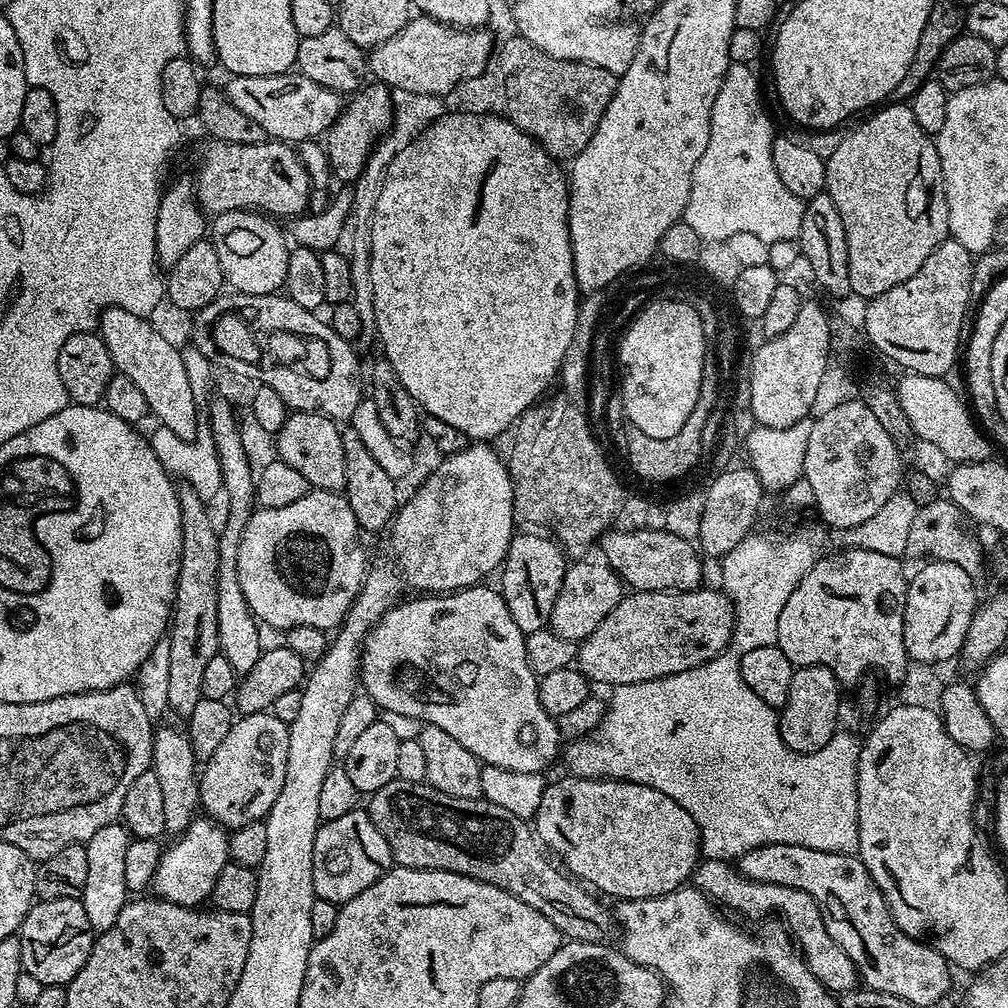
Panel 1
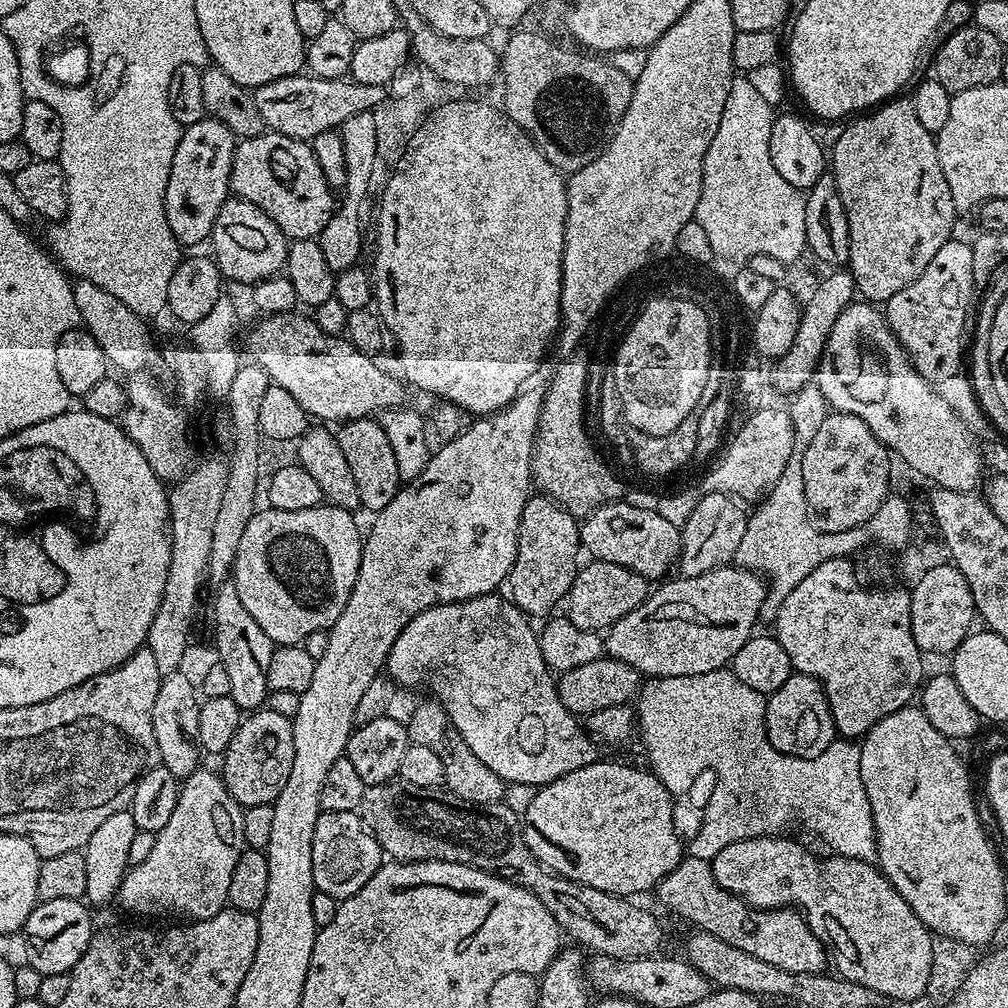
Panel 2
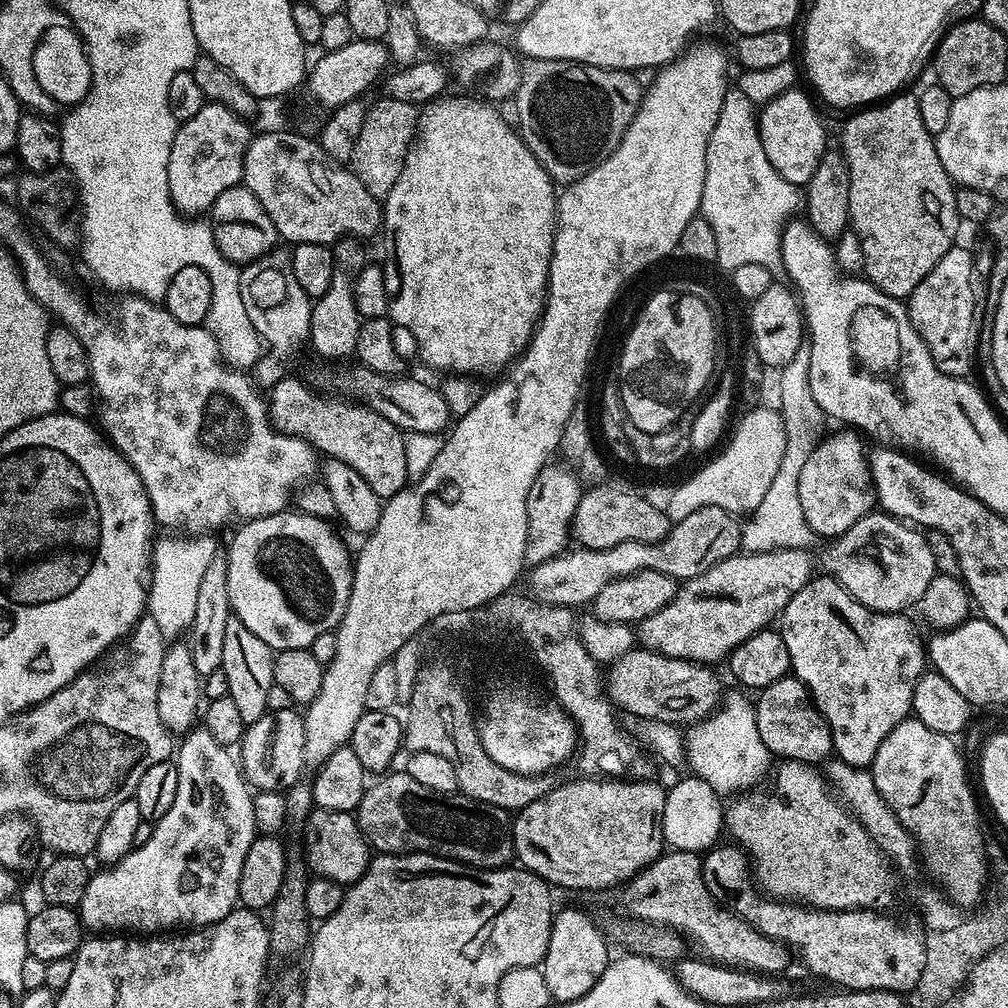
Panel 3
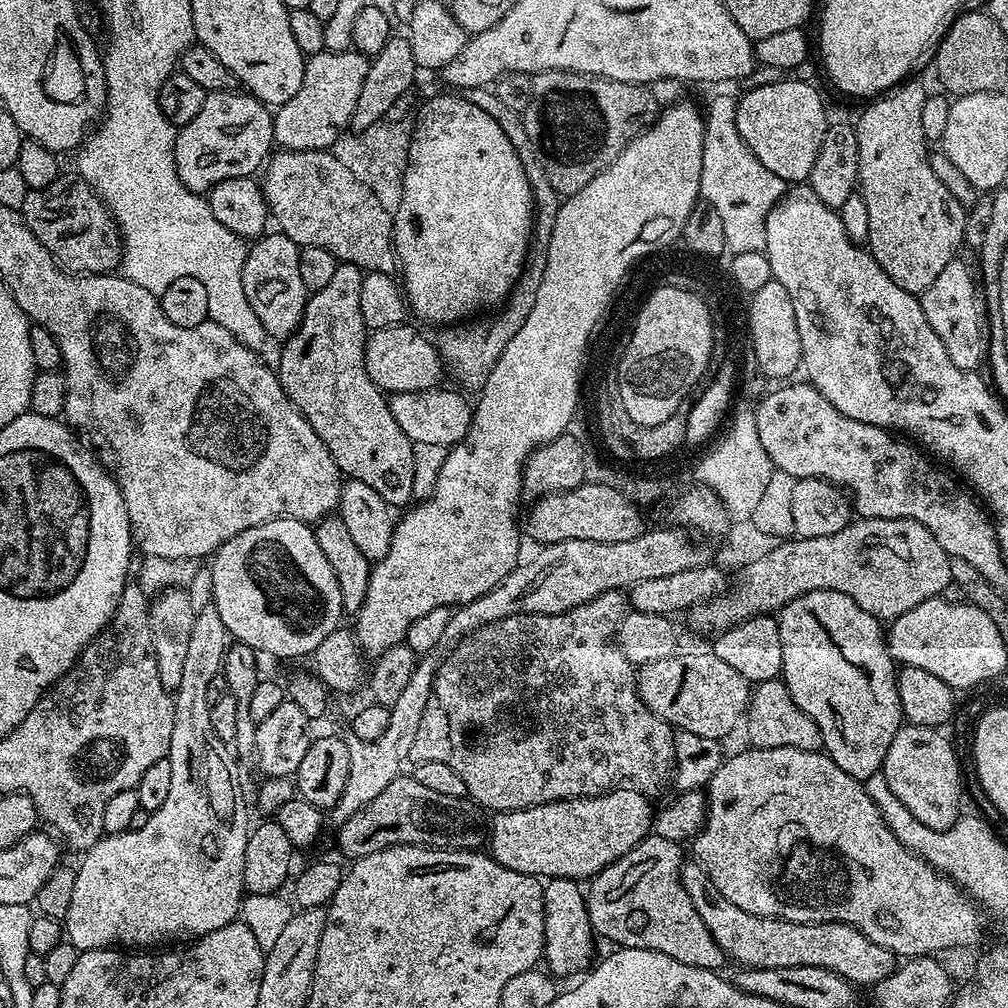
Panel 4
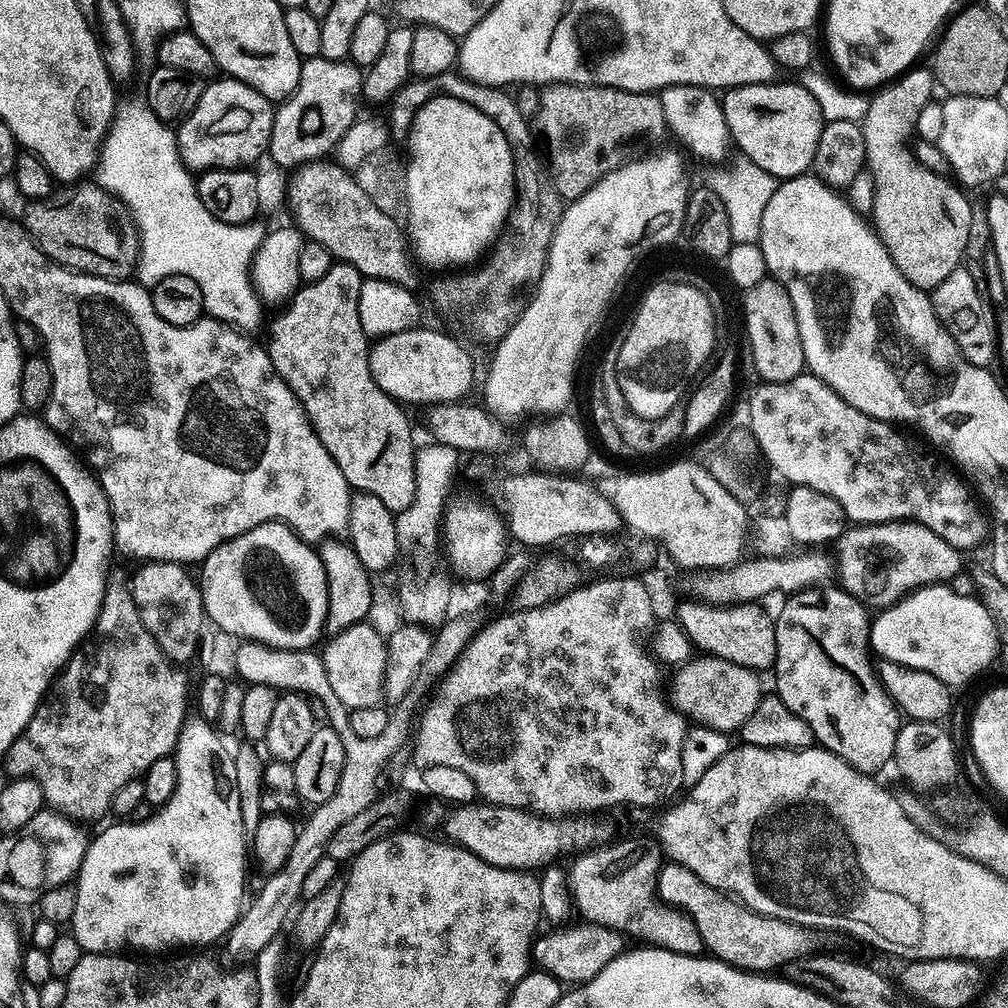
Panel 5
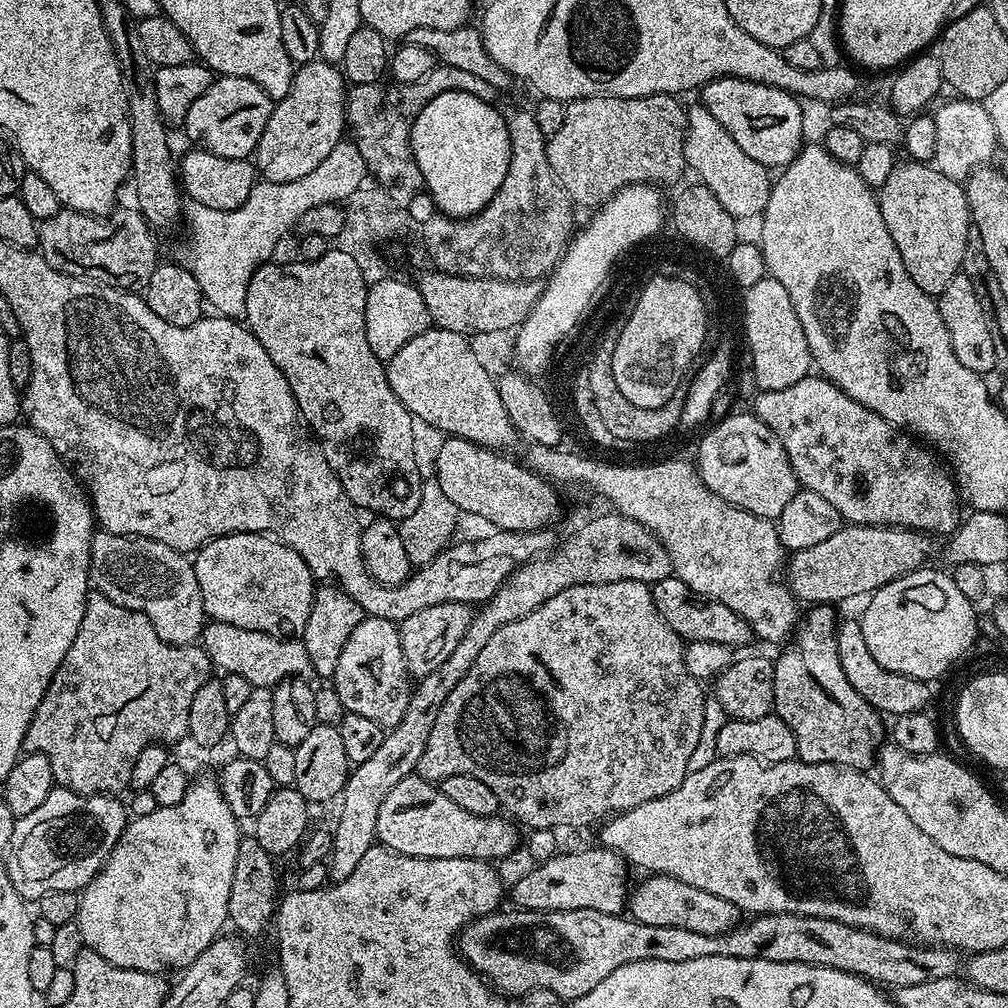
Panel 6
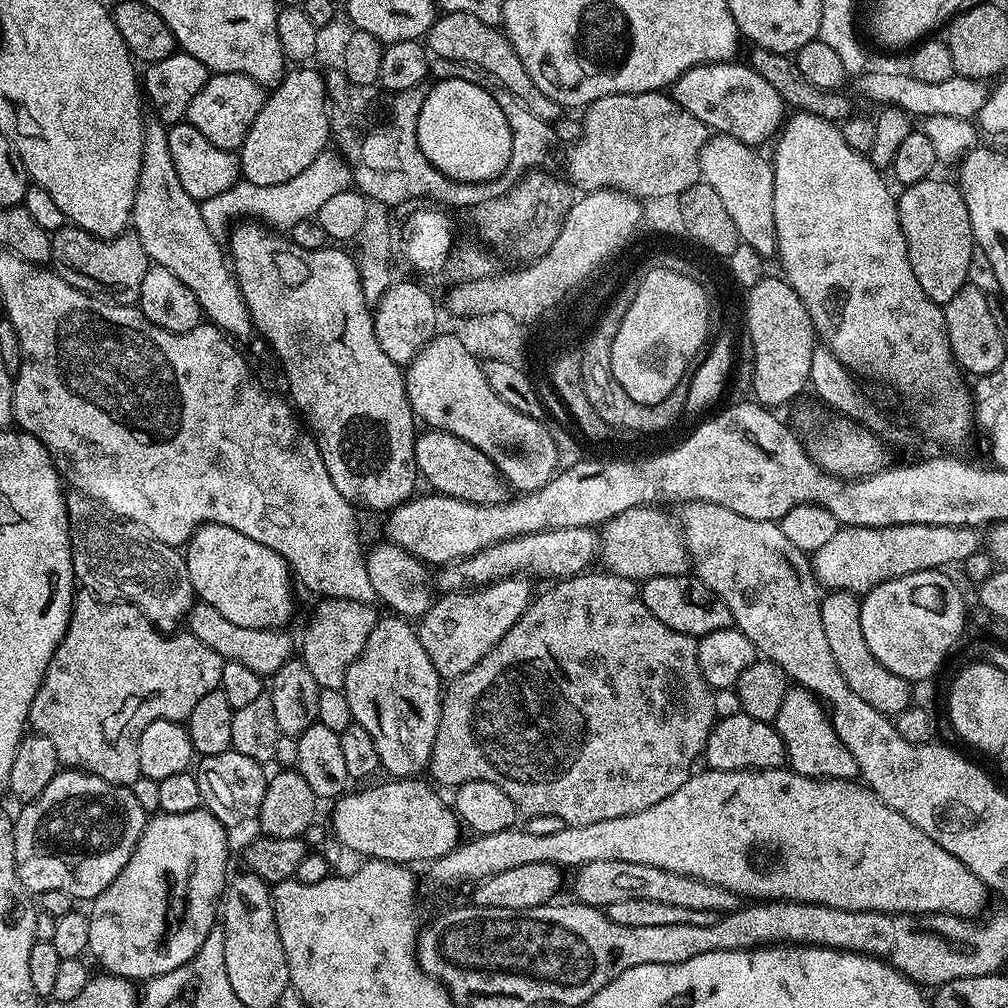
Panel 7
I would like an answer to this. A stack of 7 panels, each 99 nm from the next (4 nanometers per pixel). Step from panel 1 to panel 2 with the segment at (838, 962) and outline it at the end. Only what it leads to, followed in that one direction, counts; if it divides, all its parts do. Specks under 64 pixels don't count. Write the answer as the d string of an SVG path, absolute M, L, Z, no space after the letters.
M688 854L680 861L680 865L658 885L660 900L676 916L689 920L692 928L714 934L722 938L722 942L730 942L730 946L738 946L738 950L746 950L746 954L754 954L754 958L762 958L762 962L770 962L770 966L778 966L778 970L797 972L798 974L821 975L824 967L829 967L830 952L823 940L814 934L803 912L792 906L783 908L752 908L734 894L722 890L712 873L712 865L698 854Z

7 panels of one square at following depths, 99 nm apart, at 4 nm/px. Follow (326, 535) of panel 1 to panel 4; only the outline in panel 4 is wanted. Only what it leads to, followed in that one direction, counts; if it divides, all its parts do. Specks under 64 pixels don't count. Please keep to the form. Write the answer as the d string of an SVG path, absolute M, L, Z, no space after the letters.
M277 518L267 520L264 524L254 526L250 530L242 530L242 534L230 538L217 550L211 557L210 563L212 563L211 603L215 604L218 614L222 617L222 623L228 631L229 637L233 641L256 649L257 653L264 655L265 652L268 656L281 656L284 660L290 659L291 656L306 656L308 658L313 655L315 648L328 634L341 627L342 620L340 620L340 616L345 615L345 610L342 606L342 590L338 590L338 578L332 567L330 567L330 562L326 562L326 554L322 554L322 546L318 546L315 531L303 520Z

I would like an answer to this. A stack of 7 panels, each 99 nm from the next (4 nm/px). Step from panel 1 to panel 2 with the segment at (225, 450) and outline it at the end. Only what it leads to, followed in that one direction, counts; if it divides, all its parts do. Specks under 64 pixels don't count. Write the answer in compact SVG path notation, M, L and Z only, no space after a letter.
M225 582L215 585L216 601L212 604L212 628L216 631L216 652L218 663L230 678L230 696L242 710L256 710L268 699L268 671L274 651L272 639L250 618L250 610L242 606L235 583Z

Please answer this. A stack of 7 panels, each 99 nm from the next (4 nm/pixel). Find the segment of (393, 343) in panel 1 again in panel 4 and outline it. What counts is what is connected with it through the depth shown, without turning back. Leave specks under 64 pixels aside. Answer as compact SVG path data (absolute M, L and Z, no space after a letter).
M448 95L452 96L436 96L433 100L426 101L420 108L420 121L411 129L408 164L405 167L404 182L401 186L401 200L395 205L392 216L392 246L398 261L399 275L404 275L402 291L409 309L413 313L417 312L422 319L436 324L435 326L452 326L476 314L471 312L476 312L479 308L492 310L503 305L512 287L516 285L516 279L524 271L534 227L532 187L526 178L526 170L523 169L518 153L506 138L506 134L502 134L502 127L498 126L494 118L490 118L485 110L478 110L478 106L474 106L474 102L470 102L467 95Z

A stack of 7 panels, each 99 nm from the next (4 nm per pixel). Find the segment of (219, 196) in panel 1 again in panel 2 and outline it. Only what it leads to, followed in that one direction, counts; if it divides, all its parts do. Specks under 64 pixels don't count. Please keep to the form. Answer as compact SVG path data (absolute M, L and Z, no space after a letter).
M265 130L261 136L246 138L237 143L236 153L232 158L232 173L228 178L228 186L233 197L258 206L262 214L269 216L284 231L289 241L319 237L338 203L334 189L327 184L322 169L318 166L318 159L312 153L311 143L295 140L271 130Z

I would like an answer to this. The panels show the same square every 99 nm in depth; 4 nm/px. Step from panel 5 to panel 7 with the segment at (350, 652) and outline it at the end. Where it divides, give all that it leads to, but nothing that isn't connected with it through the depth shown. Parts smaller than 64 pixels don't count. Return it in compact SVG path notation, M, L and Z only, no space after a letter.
M388 614L388 617L377 619L374 630L363 648L359 658L351 664L346 672L343 692L350 705L353 721L362 726L362 730L374 738L374 746L378 746L380 767L392 778L416 778L420 771L427 769L432 763L432 747L438 734L441 702L443 699L442 677L434 670L429 655L424 650L419 631L407 619Z

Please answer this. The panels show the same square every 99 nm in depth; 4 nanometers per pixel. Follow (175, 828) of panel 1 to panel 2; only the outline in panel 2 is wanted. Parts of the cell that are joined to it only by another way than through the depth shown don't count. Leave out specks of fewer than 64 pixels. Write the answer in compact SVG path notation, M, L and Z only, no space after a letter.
M187 671L171 672L169 676L163 677L158 690L158 698L154 698L154 710L152 711L152 721L154 722L154 742L158 746L158 760L164 769L174 777L183 778L196 771L201 763L201 749L198 747L196 739L198 738L198 710L201 701L198 697L198 688L186 674Z

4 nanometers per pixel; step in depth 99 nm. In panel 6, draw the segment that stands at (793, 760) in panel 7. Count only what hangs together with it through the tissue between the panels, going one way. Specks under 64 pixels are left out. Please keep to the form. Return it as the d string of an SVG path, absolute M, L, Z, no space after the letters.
M812 606L803 613L802 619L799 621L798 627L791 637L790 643L783 649L784 653L774 660L774 709L775 715L782 718L782 722L786 722L786 726L790 726L790 730L794 730L794 742L796 743L796 754L802 762L810 762L811 764L841 764L847 768L858 768L868 770L877 763L878 753L886 740L886 724L882 719L881 713L877 712L874 706L870 706L870 702L866 702L866 698L862 698L862 694L858 694L858 690L854 690L854 686L850 686L850 682L846 682L846 674L842 674L842 666L838 662L838 650L836 649L836 631L837 621L832 620L833 609L828 606Z

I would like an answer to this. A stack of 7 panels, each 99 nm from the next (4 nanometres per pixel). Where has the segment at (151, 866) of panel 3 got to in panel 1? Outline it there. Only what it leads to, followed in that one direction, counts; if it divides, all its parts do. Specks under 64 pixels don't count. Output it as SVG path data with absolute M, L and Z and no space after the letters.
M211 818L193 819L192 825L178 837L171 841L172 845L165 847L160 853L158 870L152 879L152 888L155 895L161 900L169 900L175 904L181 904L187 908L194 908L204 903L211 897L214 890L214 882L218 878L218 873L222 871L222 866L230 863L228 854L228 837L229 833L221 825L217 824Z

